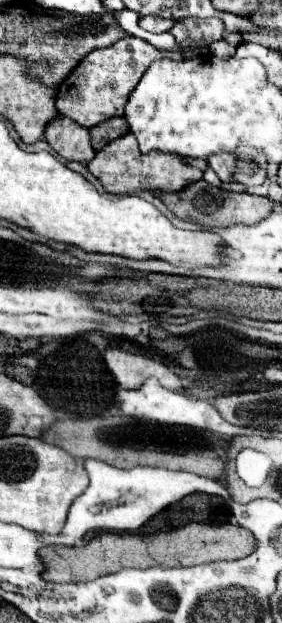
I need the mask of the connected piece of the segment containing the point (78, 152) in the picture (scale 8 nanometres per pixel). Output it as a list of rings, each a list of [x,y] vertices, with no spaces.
[[[56,117],[48,123],[46,141],[52,145],[52,149],[68,159],[68,161],[80,161],[88,163],[94,159],[94,149],[90,145],[90,133],[86,127],[74,123],[68,117]]]

